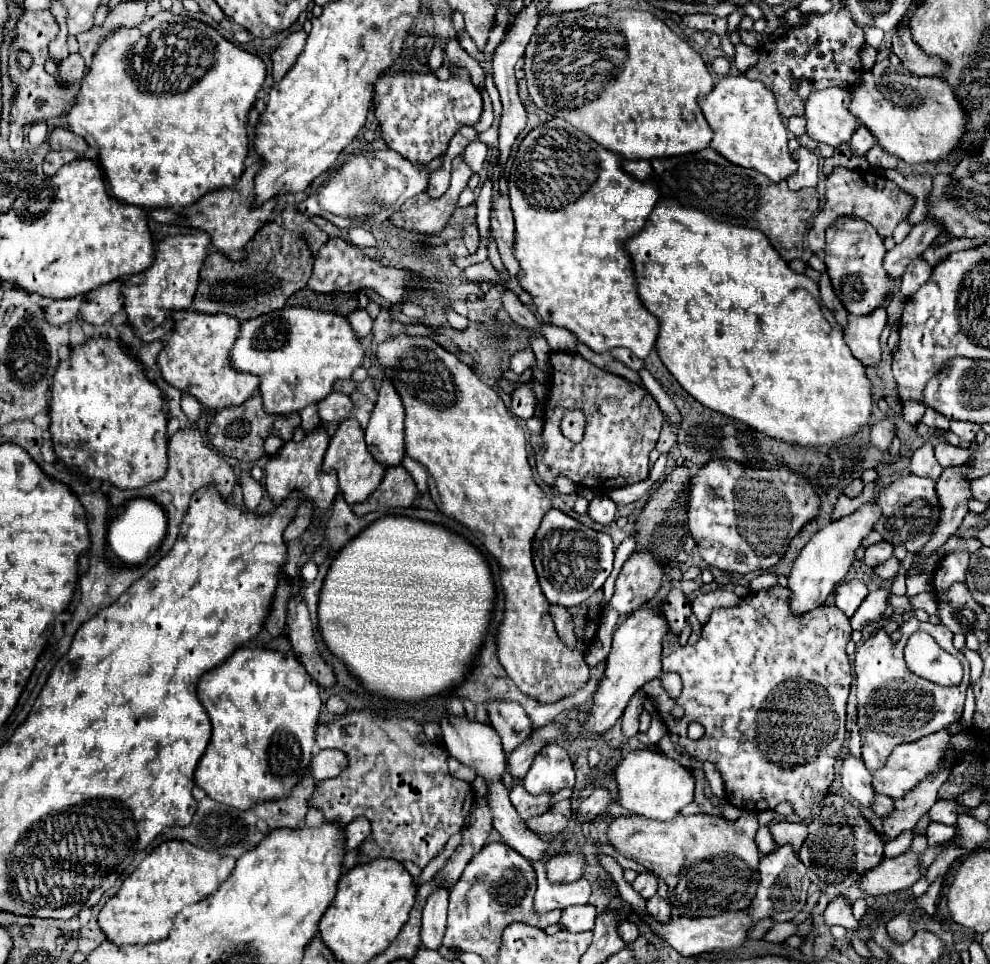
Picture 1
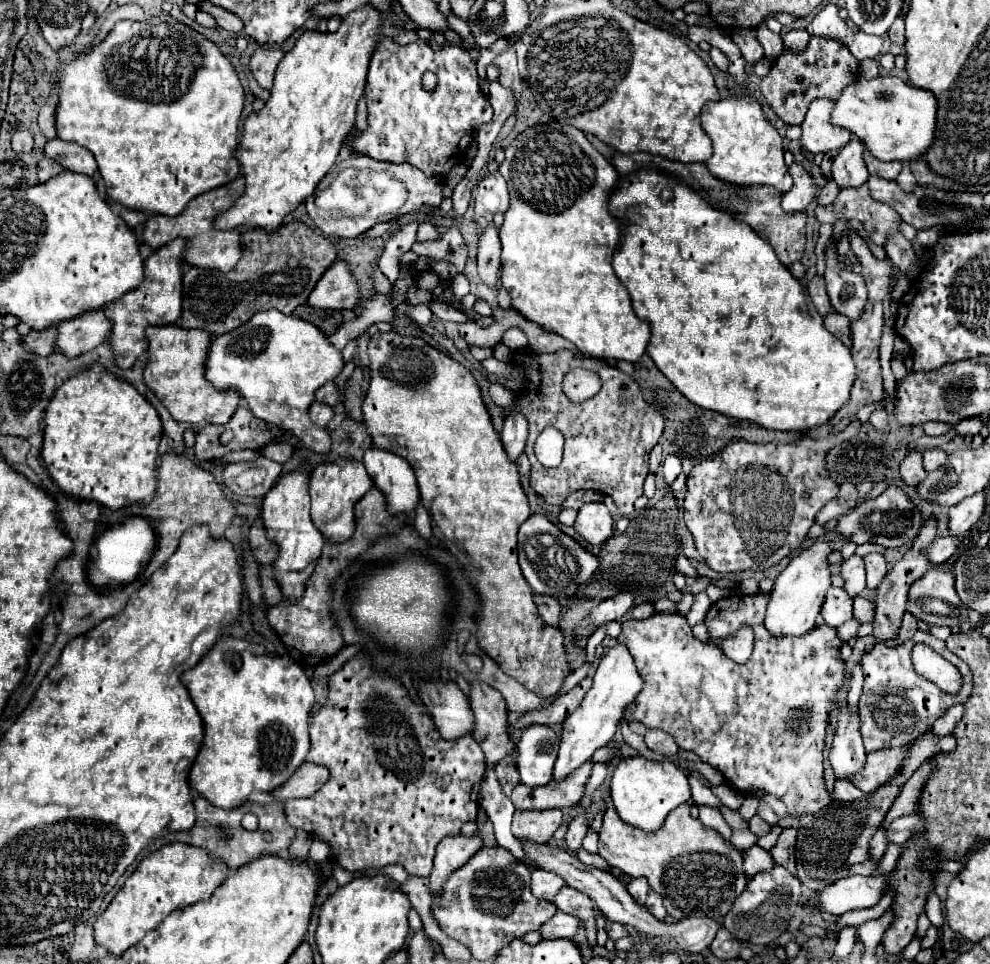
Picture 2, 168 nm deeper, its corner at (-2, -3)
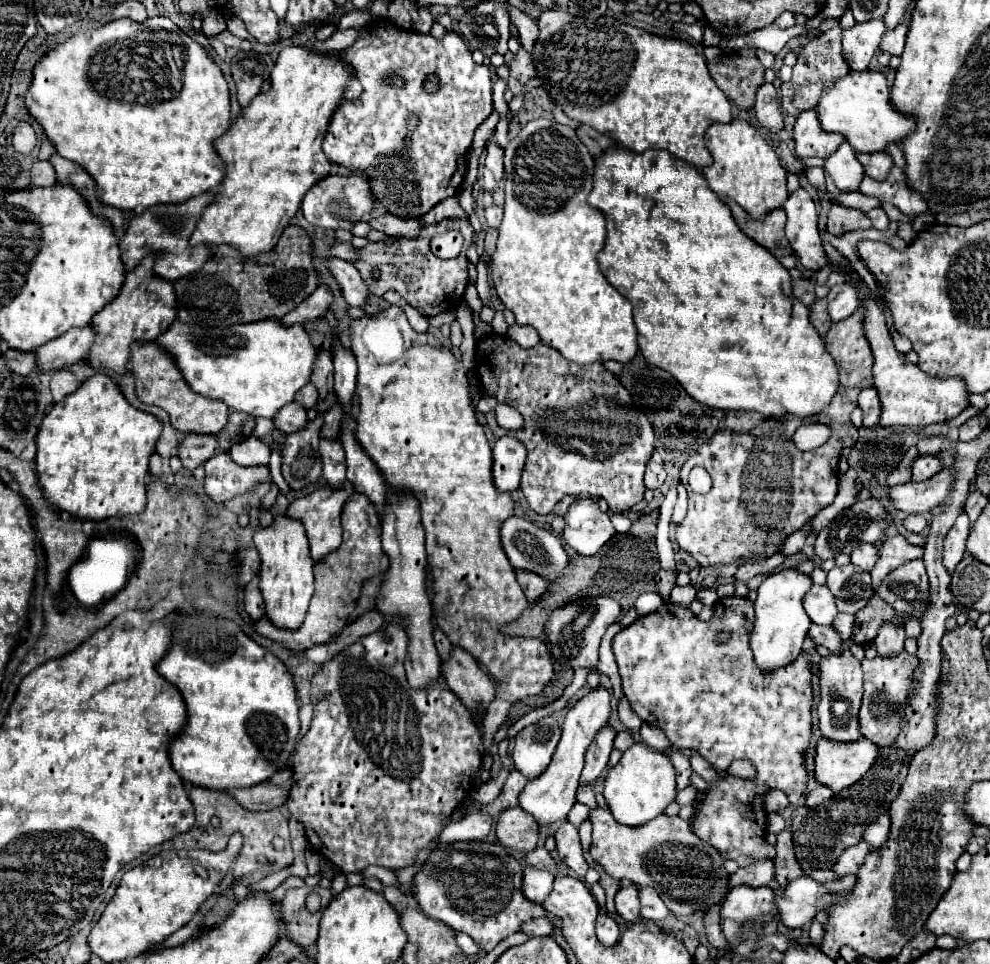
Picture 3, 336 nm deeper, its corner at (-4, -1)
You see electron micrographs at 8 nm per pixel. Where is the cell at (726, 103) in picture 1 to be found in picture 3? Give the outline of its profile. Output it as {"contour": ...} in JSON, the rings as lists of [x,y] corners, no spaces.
{"contour":[[[733,120],[731,124],[713,124],[705,134],[705,146],[713,156],[713,164],[703,168],[703,176],[709,188],[719,198],[735,200],[751,218],[765,218],[771,210],[781,208],[787,200],[787,174],[781,168],[779,156],[771,144],[745,120]]]}

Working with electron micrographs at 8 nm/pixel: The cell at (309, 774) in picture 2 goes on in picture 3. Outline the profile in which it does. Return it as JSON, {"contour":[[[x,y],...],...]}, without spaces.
{"contour":[[[279,770],[275,778],[277,778],[275,782],[269,778],[267,782],[261,782],[259,786],[235,788],[231,790],[231,796],[237,800],[239,806],[251,812],[277,808],[285,804],[287,794],[291,790],[291,770]]]}

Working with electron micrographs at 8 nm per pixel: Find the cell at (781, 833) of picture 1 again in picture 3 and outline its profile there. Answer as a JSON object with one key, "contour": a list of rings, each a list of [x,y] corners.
{"contour":[[[783,830],[781,834],[777,834],[777,856],[775,856],[775,880],[781,888],[785,888],[789,882],[793,882],[795,878],[799,878],[803,874],[795,854],[793,854],[793,840],[791,840],[791,832]]]}

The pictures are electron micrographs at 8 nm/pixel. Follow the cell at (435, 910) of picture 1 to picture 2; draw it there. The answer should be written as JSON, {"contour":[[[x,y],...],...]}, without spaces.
{"contour":[[[473,834],[473,836],[449,836],[445,840],[441,840],[441,844],[437,846],[437,854],[435,854],[435,862],[433,862],[433,870],[429,876],[429,888],[431,888],[431,896],[433,900],[439,898],[445,882],[449,880],[449,876],[459,870],[463,864],[467,864],[473,856],[473,852],[477,852],[483,846],[481,836]]]}

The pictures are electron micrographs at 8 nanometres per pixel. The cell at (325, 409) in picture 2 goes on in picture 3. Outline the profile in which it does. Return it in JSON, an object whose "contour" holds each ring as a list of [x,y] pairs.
{"contour":[[[291,402],[289,406],[283,406],[275,414],[273,422],[275,422],[277,430],[281,430],[285,434],[291,434],[291,432],[299,430],[299,426],[303,426],[303,422],[307,422],[307,410],[301,404]]]}

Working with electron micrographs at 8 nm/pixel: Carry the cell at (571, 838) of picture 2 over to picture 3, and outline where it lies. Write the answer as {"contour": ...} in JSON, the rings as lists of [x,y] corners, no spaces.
{"contour":[[[563,822],[555,832],[555,844],[557,844],[559,860],[563,864],[567,864],[577,874],[579,880],[583,880],[589,864],[583,858],[583,850],[581,850],[577,828],[573,824],[569,824],[569,822]]]}

